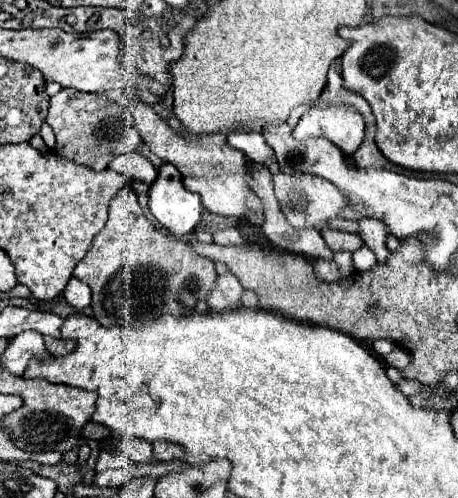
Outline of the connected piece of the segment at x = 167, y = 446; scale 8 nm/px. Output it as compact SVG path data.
M153 442L153 460L155 462L173 462L183 456L183 448L171 442Z

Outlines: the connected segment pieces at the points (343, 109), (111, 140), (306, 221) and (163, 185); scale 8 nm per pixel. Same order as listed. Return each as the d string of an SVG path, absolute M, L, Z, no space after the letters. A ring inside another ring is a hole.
M315 106L307 110L297 122L293 136L297 140L309 136L323 136L331 140L345 154L353 154L363 142L363 116L353 106Z
M63 88L59 94L51 96L45 122L57 136L57 144L53 148L55 152L95 170L107 168L115 156L133 152L141 144L125 108L103 98L101 94L83 94L75 88Z
M275 174L273 176L275 196L279 200L281 212L285 214L287 222L293 228L311 228L317 224L325 224L331 218L337 218L337 214L347 206L347 200L343 200L343 194L327 180L311 176L311 174Z
M163 164L149 190L149 210L159 224L181 238L199 226L203 204L183 186L179 170L173 164Z

